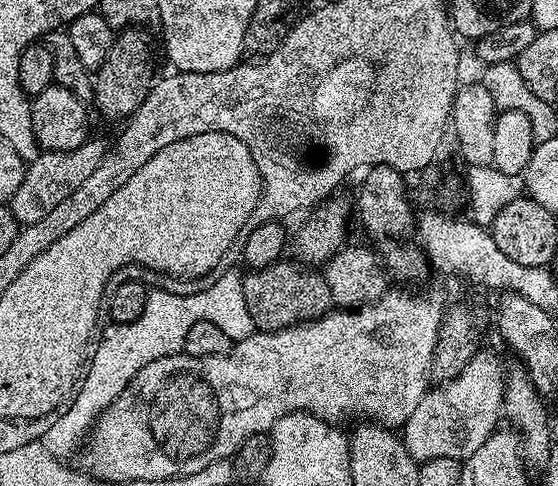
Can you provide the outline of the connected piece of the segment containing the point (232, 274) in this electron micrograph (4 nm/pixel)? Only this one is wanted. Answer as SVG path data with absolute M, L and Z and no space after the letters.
M226 269L214 278L216 281L212 285L208 284L201 292L193 295L177 295L162 287L152 288L145 299L145 311L141 311L141 315L133 323L111 323L104 333L102 330L98 334L90 350L85 372L73 396L62 411L55 413L49 431L41 435L39 441L45 451L49 451L49 455L67 459L79 444L80 448L95 420L111 406L117 395L121 395L121 391L127 389L127 385L137 375L137 371L141 371L141 367L149 367L153 359L165 359L174 353L183 352L185 335L189 335L189 327L193 327L193 323L217 323L217 327L221 327L221 331L229 335L232 343L244 341L256 332L253 319L249 315L249 307L245 307L244 274L235 269Z

